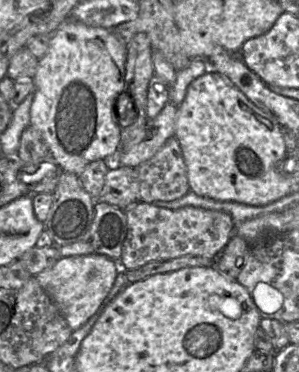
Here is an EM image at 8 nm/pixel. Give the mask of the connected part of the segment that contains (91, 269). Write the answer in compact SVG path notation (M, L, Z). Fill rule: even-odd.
M98 253L62 257L52 267L38 273L36 279L74 331L95 314L110 292L119 272L118 263Z

